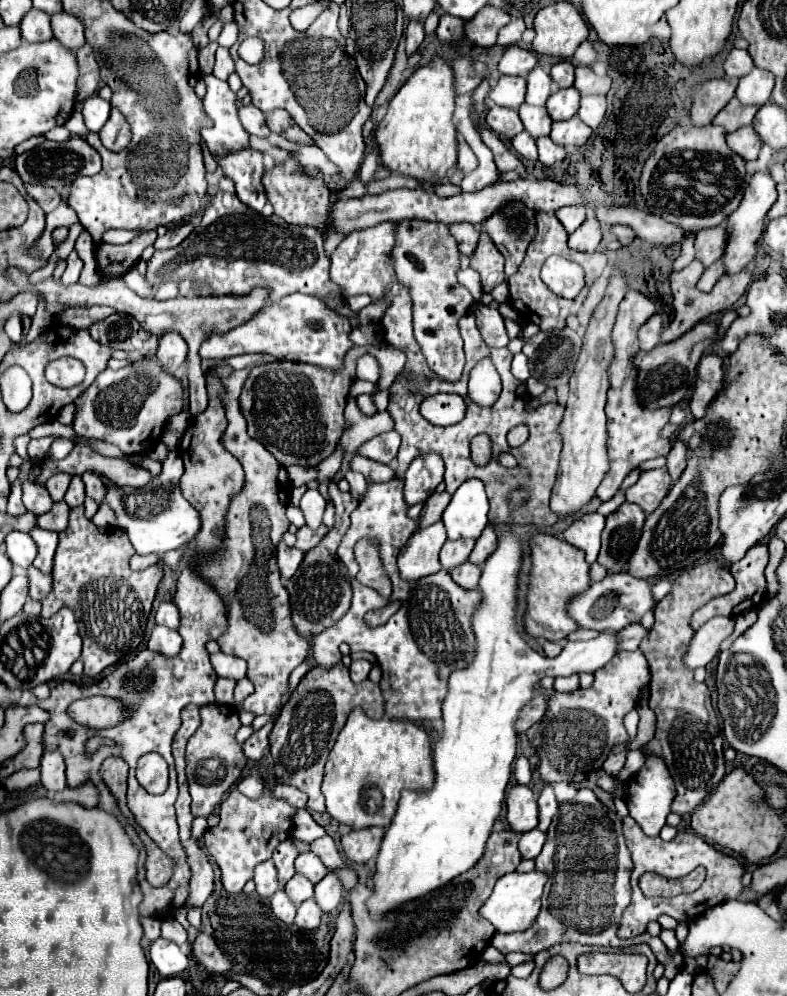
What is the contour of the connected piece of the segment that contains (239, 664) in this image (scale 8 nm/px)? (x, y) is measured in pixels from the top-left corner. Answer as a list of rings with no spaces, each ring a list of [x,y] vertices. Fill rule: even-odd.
[[[223,652],[211,654],[211,664],[213,664],[217,676],[223,676],[223,678],[241,680],[241,678],[245,678],[245,672],[247,672],[247,662],[243,658],[223,654]]]

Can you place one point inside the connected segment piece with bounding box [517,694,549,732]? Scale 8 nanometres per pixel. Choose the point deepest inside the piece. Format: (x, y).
(535, 710)

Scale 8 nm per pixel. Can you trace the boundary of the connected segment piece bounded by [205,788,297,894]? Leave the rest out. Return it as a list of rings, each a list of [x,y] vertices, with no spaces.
[[[269,788],[263,790],[261,798],[251,800],[245,798],[239,790],[231,790],[227,800],[221,802],[219,810],[219,826],[205,832],[205,848],[221,868],[221,880],[223,888],[231,894],[241,892],[245,882],[253,878],[253,868],[259,862],[265,862],[271,858],[277,844],[289,836],[291,820],[295,816],[297,808],[291,806],[285,800],[279,800],[271,794]]]

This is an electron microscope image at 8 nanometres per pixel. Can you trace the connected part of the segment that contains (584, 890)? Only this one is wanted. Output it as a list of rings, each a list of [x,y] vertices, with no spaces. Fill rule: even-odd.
[[[581,788],[571,802],[559,804],[559,812],[553,818],[547,832],[547,842],[545,834],[537,828],[527,834],[521,834],[519,852],[523,858],[535,858],[541,852],[535,858],[535,864],[537,868],[547,870],[549,880],[541,896],[543,906],[537,920],[525,932],[493,936],[491,944],[501,954],[511,954],[511,952],[537,954],[561,942],[597,944],[611,948],[647,944],[653,950],[655,958],[661,964],[665,964],[665,976],[669,980],[681,970],[683,966],[681,954],[671,956],[659,938],[653,938],[647,932],[643,932],[635,940],[617,938],[617,926],[621,914],[627,908],[627,902],[631,900],[629,874],[633,864],[621,832],[621,820],[617,818],[617,822],[613,822],[607,806],[603,806],[589,788]]]

